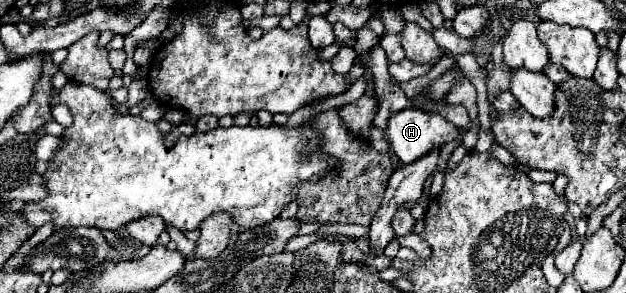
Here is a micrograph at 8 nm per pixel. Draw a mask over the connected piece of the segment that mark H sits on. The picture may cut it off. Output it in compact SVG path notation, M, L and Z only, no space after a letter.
M405 108L401 112L393 112L393 116L387 122L387 136L389 136L389 144L393 148L393 152L397 154L397 158L403 164L411 164L417 158L421 158L423 154L427 154L433 148L443 146L445 142L451 142L457 138L457 126L447 122L441 114L433 114L427 110L419 110L419 108Z

